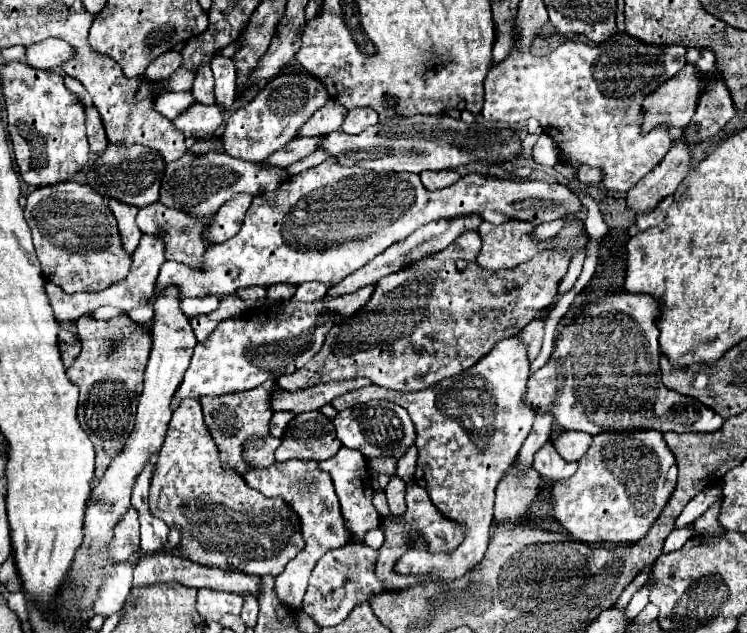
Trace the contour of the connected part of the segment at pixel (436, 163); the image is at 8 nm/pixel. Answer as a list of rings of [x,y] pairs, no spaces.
[[[416,114],[412,118],[394,116],[374,128],[366,128],[366,132],[360,132],[356,136],[350,136],[346,132],[330,132],[322,140],[320,148],[328,150],[342,166],[364,166],[376,172],[394,170],[414,174],[420,174],[424,170],[452,170],[472,162],[502,164],[516,156],[522,156],[522,140],[518,130],[492,130],[480,122],[466,124],[462,118],[424,114]]]

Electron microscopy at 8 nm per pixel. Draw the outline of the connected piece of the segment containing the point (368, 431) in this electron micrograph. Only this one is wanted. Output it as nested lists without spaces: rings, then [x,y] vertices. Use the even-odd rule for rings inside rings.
[[[370,400],[366,404],[356,404],[354,408],[346,408],[338,412],[334,418],[338,440],[352,450],[362,452],[366,458],[380,458],[380,456],[392,456],[402,458],[410,446],[416,442],[416,430],[408,416],[408,412],[388,400]]]

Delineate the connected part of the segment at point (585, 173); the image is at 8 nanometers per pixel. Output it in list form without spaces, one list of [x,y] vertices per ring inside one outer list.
[[[586,168],[578,170],[578,180],[584,184],[600,184],[600,176],[602,176],[602,172],[598,172],[598,170],[586,170]]]

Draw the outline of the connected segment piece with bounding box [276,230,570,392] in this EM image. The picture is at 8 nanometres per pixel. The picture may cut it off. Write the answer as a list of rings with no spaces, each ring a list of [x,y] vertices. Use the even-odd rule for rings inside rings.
[[[470,230],[460,234],[450,244],[450,248],[444,248],[438,254],[424,258],[422,262],[410,268],[382,278],[376,284],[376,290],[370,296],[368,304],[356,314],[334,324],[326,334],[320,352],[298,372],[280,376],[276,380],[278,386],[282,390],[296,392],[322,382],[366,376],[374,384],[398,392],[426,390],[436,382],[474,366],[484,354],[494,348],[496,342],[516,336],[536,316],[538,310],[552,304],[556,288],[570,264],[570,256],[558,256],[558,252],[544,252],[542,256],[536,256],[534,260],[520,264],[510,272],[490,272],[474,264],[478,252],[480,236],[476,230]]]

